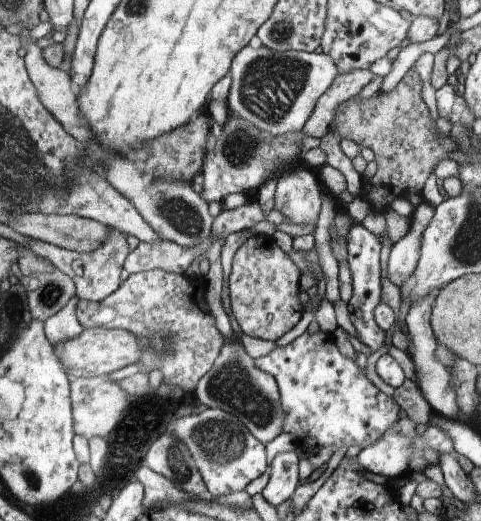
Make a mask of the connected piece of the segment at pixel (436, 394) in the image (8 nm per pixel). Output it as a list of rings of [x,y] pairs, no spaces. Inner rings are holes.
[[[435,293],[423,295],[419,297],[419,301],[415,301],[405,313],[404,323],[407,329],[407,335],[411,339],[411,353],[409,354],[415,373],[417,373],[417,387],[423,395],[424,399],[429,404],[433,411],[450,420],[465,421],[463,415],[458,409],[455,399],[455,393],[450,390],[451,379],[449,379],[448,367],[442,365],[435,357],[435,347],[437,347],[436,339],[434,338],[431,326],[430,315],[431,307],[435,301]]]

